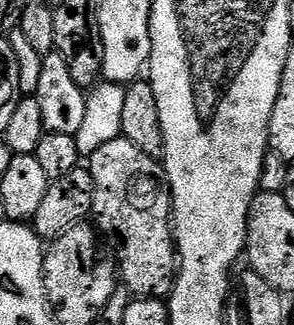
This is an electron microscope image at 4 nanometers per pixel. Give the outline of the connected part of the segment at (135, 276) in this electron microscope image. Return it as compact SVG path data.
M125 139L114 140L101 146L89 157L89 167L93 174L94 219L99 219L97 228L100 233L112 232L123 243L121 252L121 280L128 293L135 298L151 298L158 288L166 289L177 275L177 249L173 239L173 213L171 210L171 185L167 183L167 173L156 157L137 150L133 142Z

